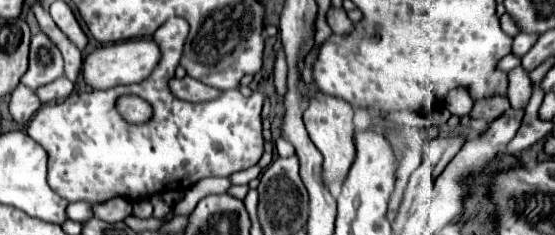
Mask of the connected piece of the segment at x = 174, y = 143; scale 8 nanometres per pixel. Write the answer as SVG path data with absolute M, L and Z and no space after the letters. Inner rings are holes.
M180 17L168 19L152 39L158 41L162 49L162 61L146 81L112 87L106 91L88 91L84 95L72 93L66 101L56 105L42 105L38 113L28 123L28 135L38 141L48 153L48 185L68 203L74 201L90 201L90 203L104 203L116 197L126 197L130 201L144 199L154 193L174 191L174 189L188 189L204 177L228 177L236 171L248 169L258 163L264 151L262 141L262 121L260 111L264 97L260 93L252 93L252 97L244 97L238 89L224 91L222 97L208 103L186 103L176 99L170 89L168 81L178 67L182 47L188 35L188 23ZM122 95L138 95L152 107L152 117L146 123L128 123L116 109L116 101Z

